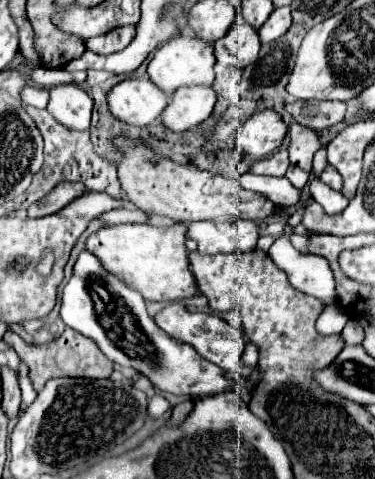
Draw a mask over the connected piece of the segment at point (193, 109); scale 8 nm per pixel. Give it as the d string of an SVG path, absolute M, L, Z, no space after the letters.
M180 87L162 111L160 121L166 129L182 133L208 119L214 103L216 93L212 87Z

